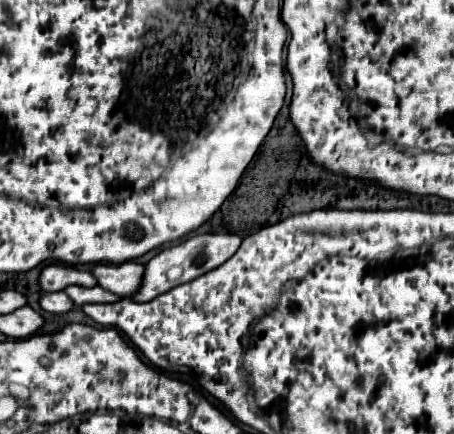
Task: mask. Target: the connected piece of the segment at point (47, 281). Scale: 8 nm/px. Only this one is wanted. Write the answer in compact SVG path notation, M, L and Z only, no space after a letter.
M48 264L42 268L38 284L40 284L42 292L58 292L70 284L96 286L96 280L86 270L78 270L74 266L62 266L62 264Z

